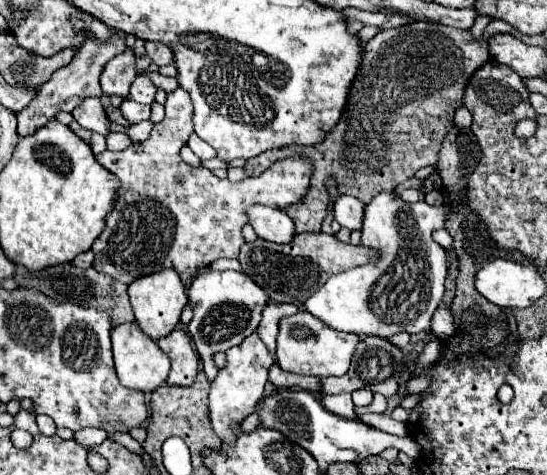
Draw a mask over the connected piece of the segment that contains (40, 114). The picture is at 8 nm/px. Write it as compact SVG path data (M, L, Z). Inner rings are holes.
M112 29L110 39L108 41L100 41L100 39L86 39L84 45L80 47L80 51L74 55L72 63L68 63L68 67L58 69L40 89L36 99L18 113L18 135L26 137L26 135L34 135L40 127L44 127L58 111L74 111L86 97L100 97L102 89L100 89L100 75L104 65L114 59L116 55L120 55L124 49L128 49L126 45L126 37Z

